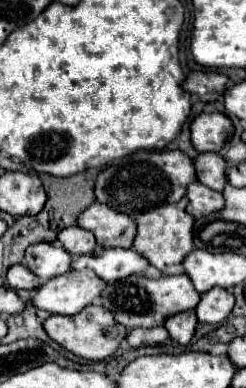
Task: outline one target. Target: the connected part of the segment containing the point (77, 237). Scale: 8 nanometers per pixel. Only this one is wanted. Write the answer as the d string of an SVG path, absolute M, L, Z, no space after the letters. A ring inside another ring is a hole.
M70 226L64 228L58 234L58 240L70 252L72 256L84 256L84 254L94 254L96 252L96 238L92 232L80 228L80 226Z

